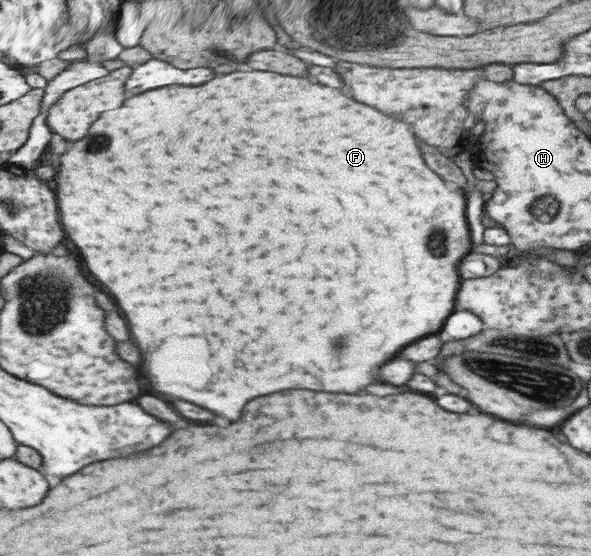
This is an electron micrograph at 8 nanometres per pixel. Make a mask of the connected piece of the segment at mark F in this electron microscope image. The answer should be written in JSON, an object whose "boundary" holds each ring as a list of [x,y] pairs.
{"boundary":[[[252,70],[252,72],[234,72],[234,74],[226,74],[222,78],[216,78],[204,86],[166,86],[166,88],[158,88],[154,92],[146,92],[140,96],[134,96],[126,101],[122,108],[117,108],[105,112],[94,124],[94,128],[90,130],[90,136],[86,136],[84,140],[70,144],[67,151],[58,158],[60,160],[60,174],[57,176],[58,183],[58,201],[62,206],[62,222],[66,224],[66,232],[70,234],[70,238],[82,248],[84,260],[88,264],[88,268],[92,270],[92,274],[104,282],[112,294],[118,298],[120,308],[124,310],[126,318],[130,320],[132,326],[132,334],[134,340],[140,344],[140,348],[144,350],[144,372],[150,376],[150,382],[156,384],[158,392],[164,394],[172,394],[178,396],[182,400],[190,400],[194,404],[198,404],[198,398],[202,396],[204,404],[216,404],[220,402],[220,406],[210,406],[214,408],[212,412],[220,414],[220,416],[228,416],[232,420],[240,420],[246,404],[250,404],[254,398],[260,396],[268,396],[268,394],[276,394],[282,390],[292,390],[292,388],[306,388],[306,390],[320,390],[320,392],[344,392],[344,394],[352,394],[358,392],[362,386],[374,384],[378,380],[378,368],[392,360],[396,356],[396,352],[400,352],[406,344],[424,338],[428,334],[434,334],[442,328],[444,320],[450,316],[450,312],[454,310],[454,300],[457,300],[456,292],[460,284],[460,276],[458,276],[458,262],[462,260],[468,252],[470,252],[470,230],[466,222],[468,210],[466,207],[466,198],[458,192],[452,192],[446,188],[444,180],[432,172],[420,152],[420,142],[422,138],[416,136],[416,127],[413,124],[400,122],[396,118],[390,118],[382,112],[378,112],[376,108],[370,108],[366,104],[360,104],[348,96],[342,94],[340,88],[330,88],[324,84],[314,84],[310,78],[302,78],[302,76],[284,76],[284,74],[276,74],[276,72],[262,72],[262,70]]]}

